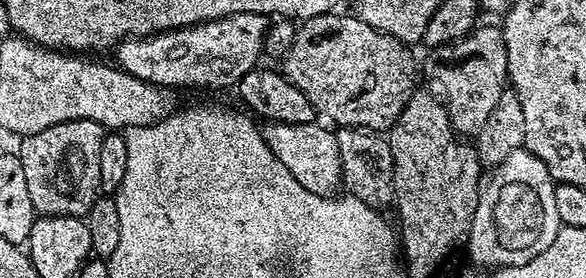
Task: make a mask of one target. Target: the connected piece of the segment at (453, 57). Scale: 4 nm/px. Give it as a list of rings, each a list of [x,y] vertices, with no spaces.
[[[483,25],[462,40],[435,46],[429,52],[432,54],[428,57],[428,73],[447,104],[448,117],[454,117],[452,128],[460,135],[475,135],[486,127],[490,111],[494,111],[509,84],[503,32],[497,26],[495,29],[492,25]]]

